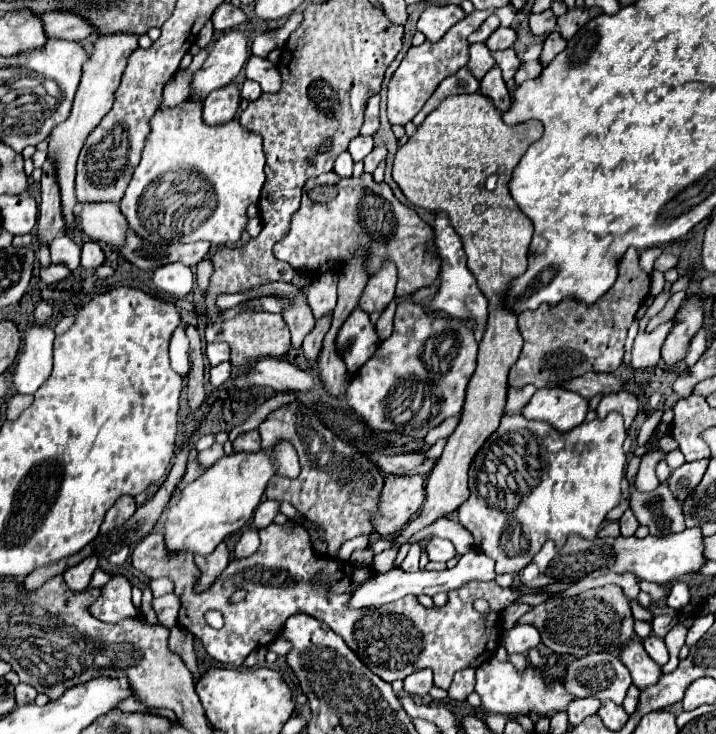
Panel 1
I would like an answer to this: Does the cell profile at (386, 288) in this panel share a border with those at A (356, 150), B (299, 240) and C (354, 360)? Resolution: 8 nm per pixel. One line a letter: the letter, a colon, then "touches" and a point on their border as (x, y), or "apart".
A: apart
B: touches (396, 271)
C: touches (363, 310)

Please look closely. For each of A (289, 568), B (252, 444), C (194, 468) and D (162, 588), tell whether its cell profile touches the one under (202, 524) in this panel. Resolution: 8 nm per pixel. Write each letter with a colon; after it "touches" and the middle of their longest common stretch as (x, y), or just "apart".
A: touches (164, 542)
B: touches (247, 451)
C: touches (191, 482)
D: apart

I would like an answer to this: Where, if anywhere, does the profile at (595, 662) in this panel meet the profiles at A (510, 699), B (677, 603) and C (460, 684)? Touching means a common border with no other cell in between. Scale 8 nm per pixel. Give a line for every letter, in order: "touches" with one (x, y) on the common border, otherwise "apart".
A: touches (567, 689)
B: apart
C: apart

